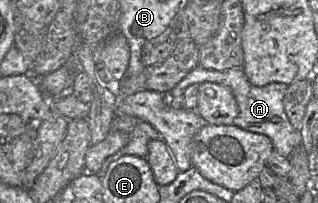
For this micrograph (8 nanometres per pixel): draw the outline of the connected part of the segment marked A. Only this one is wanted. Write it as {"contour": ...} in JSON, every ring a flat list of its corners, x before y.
{"contour":[[200,66,193,68,171,91,171,96,183,95,190,85,212,82,228,87,233,93,239,108,239,114,233,125,253,133,267,136,273,144,274,151,289,159,291,154,301,145,300,131,295,129,284,111,284,96,288,85,270,83,263,87,252,85,241,67,230,68,225,71,208,70]]}

